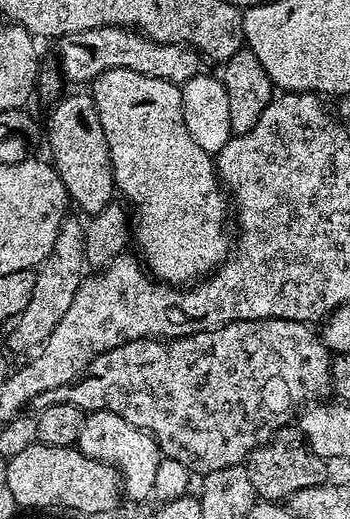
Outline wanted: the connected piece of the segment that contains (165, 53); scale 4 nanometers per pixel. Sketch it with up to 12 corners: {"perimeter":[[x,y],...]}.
{"perimeter":[[100,26],[58,37],[57,67],[75,86],[105,70],[183,85],[204,71],[185,44]]}

